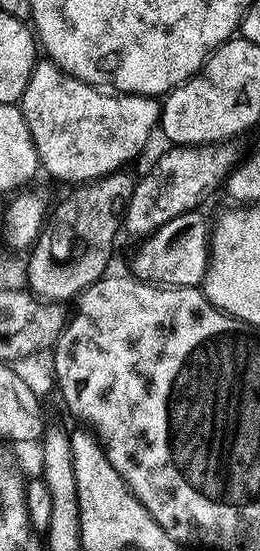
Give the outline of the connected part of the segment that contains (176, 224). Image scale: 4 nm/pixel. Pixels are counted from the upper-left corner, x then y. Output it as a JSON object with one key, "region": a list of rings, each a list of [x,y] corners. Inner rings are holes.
{"region":[[[194,210],[179,214],[179,218],[171,218],[144,241],[146,244],[132,269],[138,281],[158,286],[197,286],[204,281],[211,255],[211,228],[205,225],[199,213]]]}

